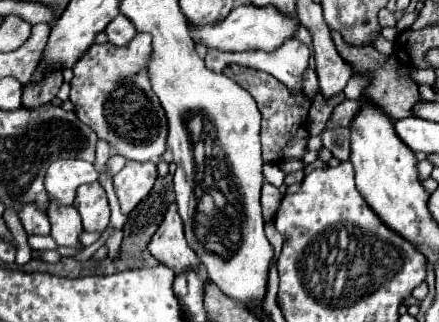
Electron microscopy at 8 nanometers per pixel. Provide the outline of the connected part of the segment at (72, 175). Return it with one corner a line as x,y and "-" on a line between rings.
57,159
49,165
45,175
45,189
51,199
57,199
63,205
71,205
75,191
83,183
97,181
99,173
93,163
83,159

